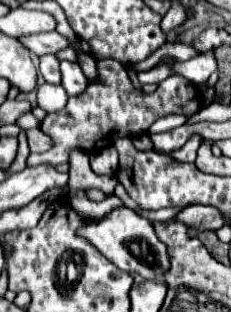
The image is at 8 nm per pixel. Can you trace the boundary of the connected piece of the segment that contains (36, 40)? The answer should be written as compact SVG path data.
M56 31L50 33L34 33L34 35L22 35L18 37L24 47L28 47L36 55L46 55L46 53L56 53L62 47L68 47L68 41L58 35Z

